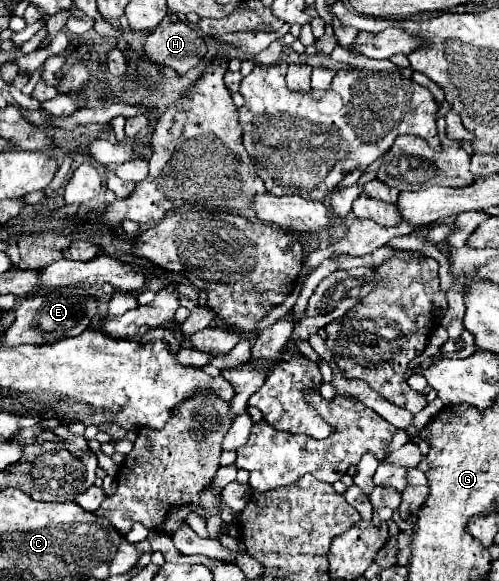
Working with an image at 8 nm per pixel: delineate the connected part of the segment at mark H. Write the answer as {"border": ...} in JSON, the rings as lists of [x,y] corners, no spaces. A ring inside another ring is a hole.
{"border":[[[161,23],[155,31],[151,31],[149,35],[145,35],[145,53],[155,61],[155,63],[163,63],[167,67],[173,67],[177,73],[187,73],[193,67],[199,65],[199,61],[205,57],[207,53],[207,45],[201,39],[201,35],[189,25],[189,23]]]}

